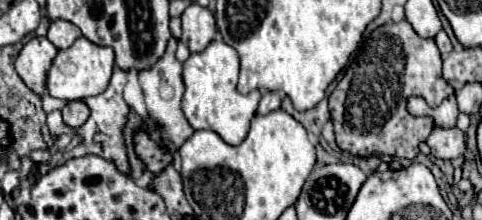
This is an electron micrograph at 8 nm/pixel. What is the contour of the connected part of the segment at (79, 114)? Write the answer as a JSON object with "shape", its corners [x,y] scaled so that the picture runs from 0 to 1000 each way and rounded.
{"shape":[[[143,464],[127,509],[131,509],[131,555],[147,582],[168,582],[185,536],[185,491],[172,464]]]}

